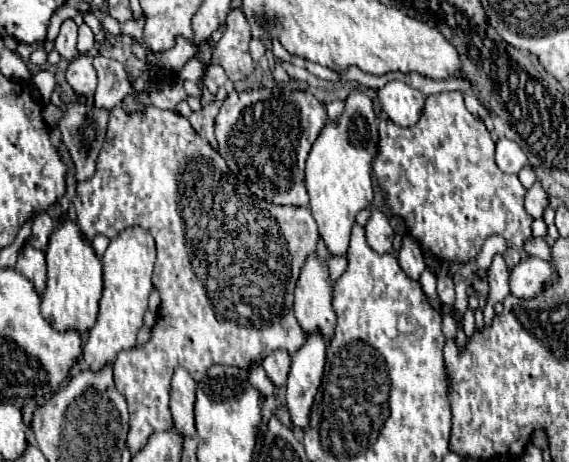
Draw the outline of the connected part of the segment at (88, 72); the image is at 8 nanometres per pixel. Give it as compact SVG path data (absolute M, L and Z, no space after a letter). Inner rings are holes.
M78 57L78 59L70 61L68 71L66 71L66 79L68 79L70 87L74 89L74 93L94 95L96 71L94 71L94 67L90 63L90 57Z

